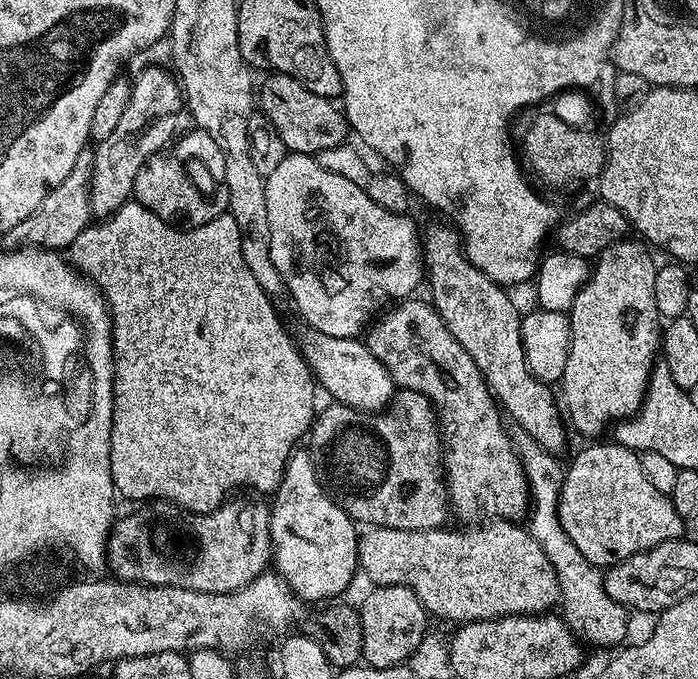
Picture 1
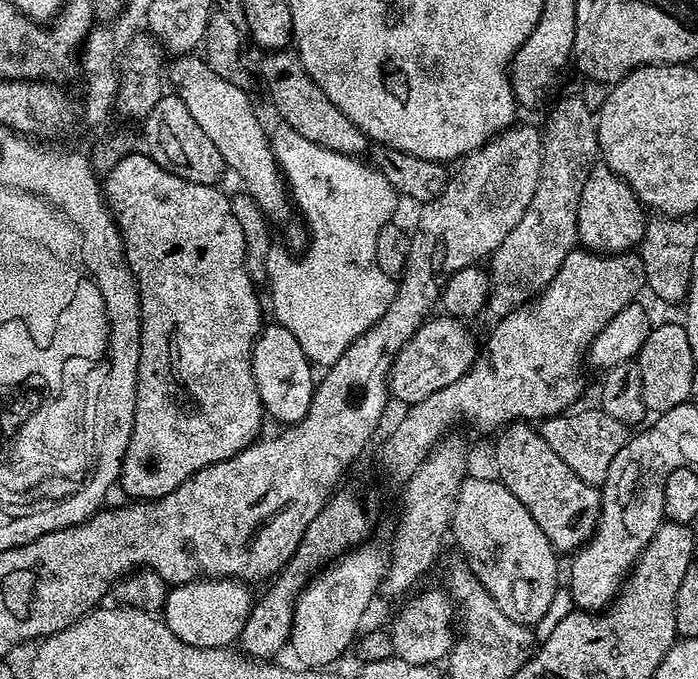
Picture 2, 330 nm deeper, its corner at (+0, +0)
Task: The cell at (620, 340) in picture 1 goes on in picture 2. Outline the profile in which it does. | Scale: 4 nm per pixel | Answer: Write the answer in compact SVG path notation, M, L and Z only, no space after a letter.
M602 162L592 167L582 186L582 198L578 198L577 241L590 252L630 252L644 237L645 223L646 209L626 181Z

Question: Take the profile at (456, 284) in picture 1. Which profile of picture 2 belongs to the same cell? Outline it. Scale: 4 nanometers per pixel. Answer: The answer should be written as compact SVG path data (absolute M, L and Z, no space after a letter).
M272 50L260 60L260 76L264 79L264 84L268 87L268 96L272 99L272 104L276 107L279 119L283 123L290 125L302 138L307 138L309 142L318 142L318 146L326 146L326 150L335 152L347 152L349 154L367 153L370 148L370 141L326 94L310 78L310 74L302 66L300 57L292 50Z

